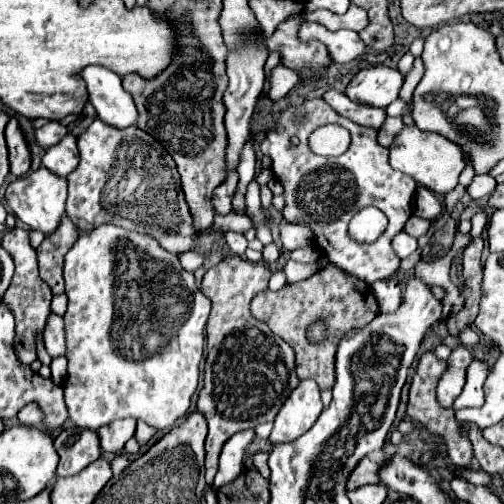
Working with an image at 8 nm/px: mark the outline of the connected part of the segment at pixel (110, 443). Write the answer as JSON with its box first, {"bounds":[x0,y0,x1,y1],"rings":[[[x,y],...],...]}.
{"bounds":[98,418,136,454],"rings":[[[124,418],[124,420],[114,420],[108,426],[102,426],[98,430],[100,436],[100,448],[104,452],[112,452],[112,454],[120,454],[124,450],[124,444],[134,436],[136,430],[136,420]]]}

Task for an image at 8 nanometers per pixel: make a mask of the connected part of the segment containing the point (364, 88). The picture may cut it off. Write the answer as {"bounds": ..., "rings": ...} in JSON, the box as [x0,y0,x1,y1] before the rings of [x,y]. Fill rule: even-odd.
{"bounds":[346,64,404,108],"rings":[[[384,64],[360,70],[346,88],[346,96],[352,102],[386,108],[398,98],[404,76]]]}

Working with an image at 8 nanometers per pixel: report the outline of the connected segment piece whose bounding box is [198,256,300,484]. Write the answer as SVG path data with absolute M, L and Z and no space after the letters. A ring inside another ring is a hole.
M226 256L202 280L202 292L212 300L206 326L206 372L210 388L202 388L198 396L198 412L208 422L206 484L212 484L218 472L218 456L226 440L236 432L272 422L300 382L294 372L294 350L250 314L250 300L268 288L270 276L272 272L264 264L252 264L240 256Z

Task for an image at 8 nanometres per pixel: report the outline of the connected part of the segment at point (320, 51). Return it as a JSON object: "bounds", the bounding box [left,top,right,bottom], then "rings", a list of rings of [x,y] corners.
{"bounds":[266,14,330,82],"rings":[[[300,14],[296,16],[290,16],[284,24],[278,26],[278,30],[274,32],[274,36],[266,38],[266,44],[268,44],[268,50],[278,50],[282,54],[282,64],[292,68],[292,70],[298,70],[302,74],[302,80],[300,82],[312,82],[316,80],[320,74],[322,74],[322,68],[326,68],[330,64],[330,54],[326,50],[326,46],[322,42],[300,42],[298,40],[298,28],[300,28]]]}

